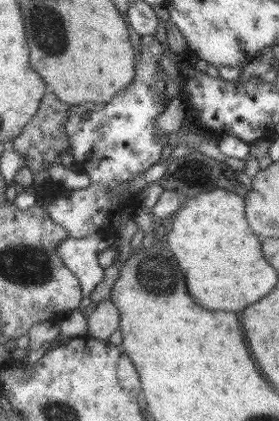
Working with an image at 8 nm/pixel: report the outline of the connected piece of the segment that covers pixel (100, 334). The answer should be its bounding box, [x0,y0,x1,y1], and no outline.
[87,299,120,341]

